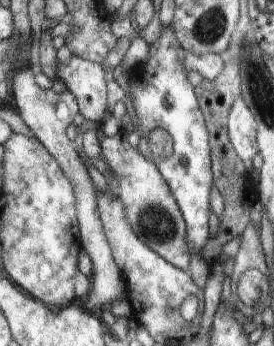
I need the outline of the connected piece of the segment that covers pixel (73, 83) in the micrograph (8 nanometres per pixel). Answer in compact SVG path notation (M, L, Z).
M72 56L70 64L60 64L58 80L62 80L66 88L76 94L80 102L80 114L86 120L92 120L98 126L108 120L110 94L104 64L86 60L84 56Z

